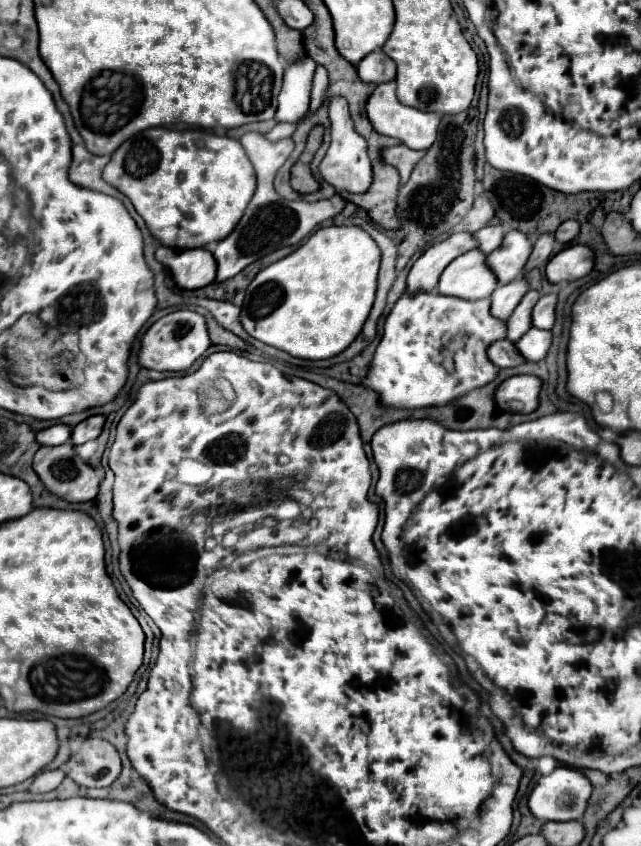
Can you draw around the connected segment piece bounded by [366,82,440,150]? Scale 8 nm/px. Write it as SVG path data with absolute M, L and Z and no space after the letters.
M396 82L378 84L376 90L372 92L372 96L368 98L366 112L368 112L368 120L372 122L376 132L380 132L384 136L392 136L412 150L428 150L436 140L438 126L440 126L440 116L400 104L398 98L396 98Z

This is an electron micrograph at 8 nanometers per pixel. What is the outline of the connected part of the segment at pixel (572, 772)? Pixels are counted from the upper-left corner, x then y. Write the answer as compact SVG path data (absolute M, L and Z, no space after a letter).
M558 766L552 774L542 776L536 784L536 788L532 790L530 798L528 798L528 808L534 814L534 818L548 822L568 822L568 820L580 820L584 810L586 810L586 802L592 794L592 784L590 780L576 768L568 768L568 766Z

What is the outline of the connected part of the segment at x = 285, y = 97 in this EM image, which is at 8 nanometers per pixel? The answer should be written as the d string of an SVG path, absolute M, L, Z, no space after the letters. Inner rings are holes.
M308 54L288 64L284 72L284 84L278 96L278 112L276 112L278 122L296 122L308 112L316 66L318 64Z

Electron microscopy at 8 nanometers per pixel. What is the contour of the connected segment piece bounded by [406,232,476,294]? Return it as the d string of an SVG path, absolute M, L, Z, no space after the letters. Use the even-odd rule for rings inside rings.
M452 234L442 242L436 242L430 246L410 268L408 274L408 288L406 294L418 294L420 290L424 292L434 292L438 286L438 278L442 270L458 256L464 252L472 250L476 242L472 242L472 234Z

